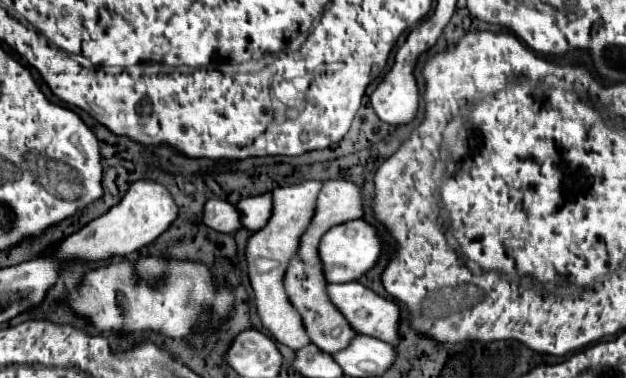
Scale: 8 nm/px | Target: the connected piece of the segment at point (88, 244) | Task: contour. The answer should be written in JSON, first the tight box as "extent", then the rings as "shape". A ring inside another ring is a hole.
{"extent":[59,179,179,261],"shape":[[[139,179],[129,187],[125,197],[117,205],[113,205],[105,215],[93,219],[83,229],[69,235],[59,247],[59,259],[79,257],[97,261],[113,255],[129,255],[141,249],[143,245],[153,243],[163,231],[173,225],[175,217],[179,217],[179,207],[171,193],[167,193],[167,187],[151,179]]]}

